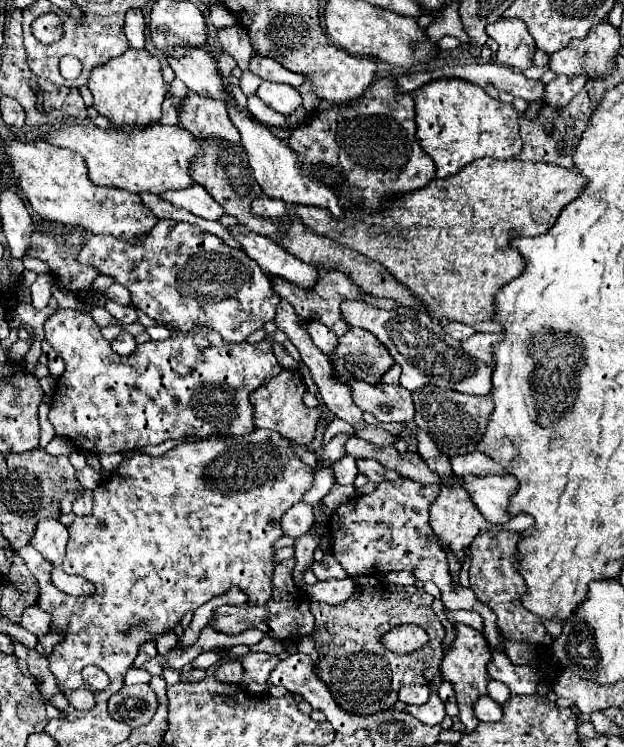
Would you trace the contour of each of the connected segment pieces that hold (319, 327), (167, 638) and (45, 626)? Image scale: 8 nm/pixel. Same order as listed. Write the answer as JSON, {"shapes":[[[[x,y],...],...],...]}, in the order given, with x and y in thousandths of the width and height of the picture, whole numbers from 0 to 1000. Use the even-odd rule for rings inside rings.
{"shapes":[[[[497,430],[494,432],[494,446],[497,446],[497,451],[500,451],[500,456],[506,459],[506,465],[516,470],[516,473],[532,473],[535,470],[535,465],[538,465],[538,459],[542,459],[542,451],[522,438],[522,435],[516,435],[516,432],[510,432],[510,430]]],[[[272,845],[272,847],[266,847],[266,850],[256,853],[256,858],[250,861],[250,869],[253,869],[256,877],[266,877],[266,874],[276,871],[282,863],[285,863],[285,853],[279,850],[279,845]]],[[[51,810],[38,815],[32,837],[48,847],[54,847],[58,853],[71,853],[80,845],[80,823],[67,818],[61,810]]]]}

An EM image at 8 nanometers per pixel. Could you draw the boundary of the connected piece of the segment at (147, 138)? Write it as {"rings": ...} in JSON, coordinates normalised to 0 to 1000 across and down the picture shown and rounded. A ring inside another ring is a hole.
{"rings":[[[256,165],[221,170],[144,170],[144,167],[103,167],[93,175],[67,181],[71,189],[106,197],[115,202],[125,202],[141,224],[141,237],[154,248],[176,248],[189,250],[208,258],[263,258],[269,253],[298,253],[304,250],[308,234],[304,234],[304,216],[321,207],[321,194],[308,183],[304,175],[295,175],[295,170],[279,167],[266,170]]]}

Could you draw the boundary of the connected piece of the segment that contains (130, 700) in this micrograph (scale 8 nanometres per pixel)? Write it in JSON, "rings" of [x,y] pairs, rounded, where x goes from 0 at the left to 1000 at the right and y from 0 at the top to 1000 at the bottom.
{"rings":[[[237,914],[199,917],[196,925],[176,933],[173,954],[186,965],[205,968],[212,976],[244,965],[244,957],[253,946],[253,930],[240,922]]]}

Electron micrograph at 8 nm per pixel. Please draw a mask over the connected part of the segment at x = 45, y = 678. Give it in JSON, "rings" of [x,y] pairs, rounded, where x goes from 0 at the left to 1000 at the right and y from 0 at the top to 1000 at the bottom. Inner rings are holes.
{"rings":[[[22,861],[22,877],[45,888],[45,898],[64,914],[64,928],[77,936],[90,925],[90,917],[87,917],[87,906],[83,906],[80,896],[77,896],[74,880],[67,880],[58,869],[45,869],[32,861]]]}

